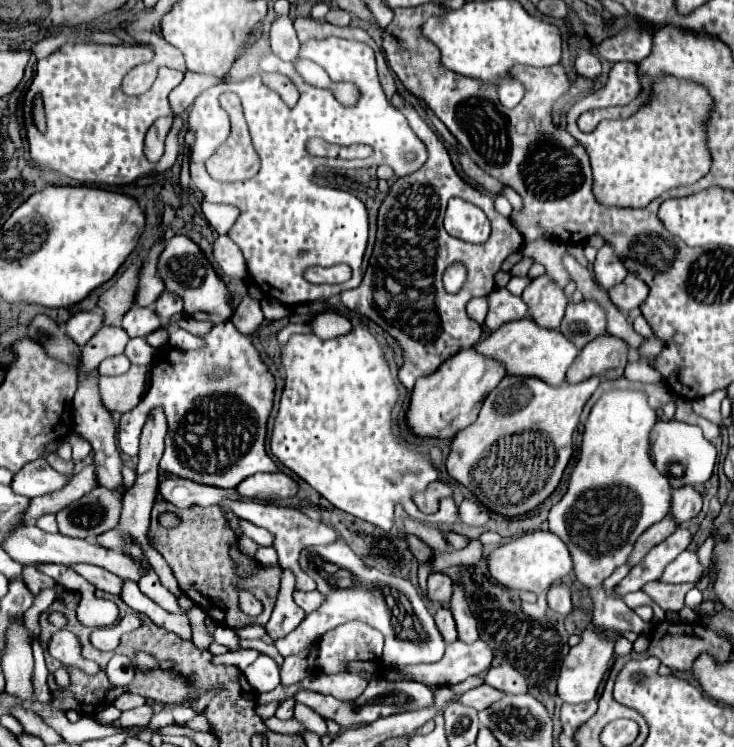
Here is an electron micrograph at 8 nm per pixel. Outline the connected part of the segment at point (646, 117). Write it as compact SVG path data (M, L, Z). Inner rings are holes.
M616 62L608 74L606 86L572 106L566 120L568 132L586 148L594 172L594 196L604 206L644 208L660 194L698 182L710 170L710 152L706 148L704 122L712 100L708 92L696 84L680 84L680 80L660 80L654 88L654 100L628 120L600 122L594 132L584 134L576 120L582 112L606 106L624 106L640 92L638 68L632 62ZM676 94L676 100L668 98Z

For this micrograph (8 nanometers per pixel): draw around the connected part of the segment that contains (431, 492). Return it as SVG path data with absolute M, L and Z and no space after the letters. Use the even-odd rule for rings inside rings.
M428 484L426 490L414 492L412 500L424 514L436 514L440 500L450 498L452 494L454 494L454 490L448 484Z

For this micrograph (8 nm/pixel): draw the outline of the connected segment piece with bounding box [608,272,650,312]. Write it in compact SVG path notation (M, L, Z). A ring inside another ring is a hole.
M632 272L620 282L616 284L608 294L612 304L616 304L622 312L630 312L632 308L638 308L646 296L648 296L648 284L644 284L644 280L640 280L638 276L634 276Z

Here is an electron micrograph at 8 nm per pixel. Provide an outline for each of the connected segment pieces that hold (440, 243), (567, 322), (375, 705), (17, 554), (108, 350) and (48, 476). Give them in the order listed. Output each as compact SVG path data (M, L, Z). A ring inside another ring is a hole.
M296 16L294 26L296 32L300 34L300 42L316 34L316 36L340 36L346 40L360 40L372 46L376 52L380 82L384 86L388 100L406 116L416 136L428 148L426 164L418 172L398 178L380 206L376 246L368 262L362 284L354 290L340 294L340 300L350 310L356 308L360 314L380 324L390 336L394 336L400 342L404 350L404 366L400 368L398 378L412 392L418 378L434 374L450 356L454 356L462 348L474 346L480 340L482 326L466 314L466 304L472 298L488 296L494 290L496 272L500 270L502 262L522 246L524 238L514 228L510 218L502 216L494 208L492 196L478 192L458 176L448 156L448 150L438 140L436 132L428 128L426 120L418 114L418 110L398 94L394 74L390 72L380 46L370 38L366 30L352 26L334 26L324 18L314 20L310 16ZM452 196L460 196L462 200L484 208L492 224L490 244L478 244L478 246L464 244L462 240L448 236L448 232L442 226L442 212L446 210L448 198ZM452 262L464 262L468 268L468 282L458 294L446 294L446 290L442 288L442 272Z
M582 300L578 304L570 302L562 322L560 330L564 336L568 336L576 348L584 348L590 340L606 332L606 310L596 300Z
M374 678L368 684L368 688L362 692L362 696L358 696L356 700L338 700L330 694L318 694L318 692L310 692L310 690L298 692L296 700L306 704L308 708L312 708L322 718L334 720L340 728L358 728L358 726L366 726L366 724L378 720L380 716L390 716L396 712L412 710L412 708L424 708L424 704L434 702L434 696L420 682L386 682L382 678Z
M20 524L20 528L14 528L4 538L2 548L12 560L20 562L22 566L28 566L28 564L64 564L64 566L70 566L70 564L76 564L76 562L86 562L86 564L102 566L102 568L114 572L116 576L128 578L128 580L134 580L134 582L138 582L138 578L144 570L144 564L132 564L132 560L128 560L128 556L122 556L122 552L118 552L118 550L108 550L108 548L90 544L88 540L68 538L68 536L62 536L62 534L48 534L48 532L44 532L44 530L40 530L38 526L32 526L32 524Z
M120 326L98 330L80 352L80 378L96 370L102 360L122 354L128 340L128 334Z
M40 458L32 464L26 464L12 480L14 494L34 498L34 496L46 496L60 488L64 488L72 480L72 474L60 474L50 464Z

